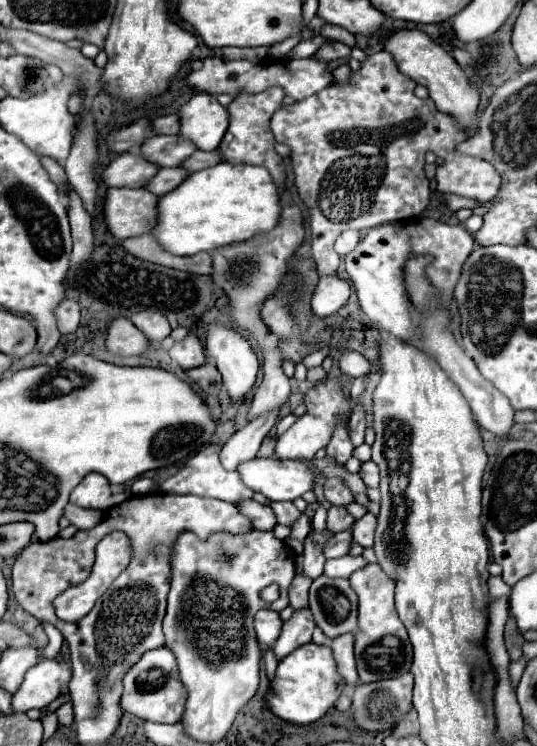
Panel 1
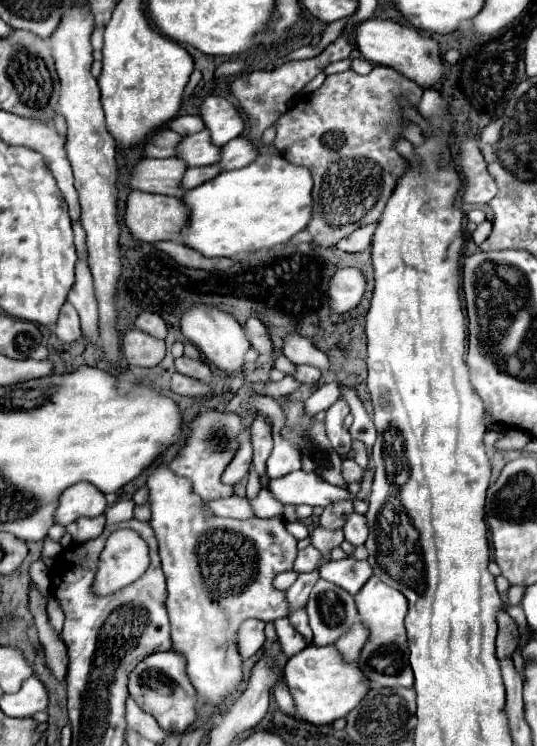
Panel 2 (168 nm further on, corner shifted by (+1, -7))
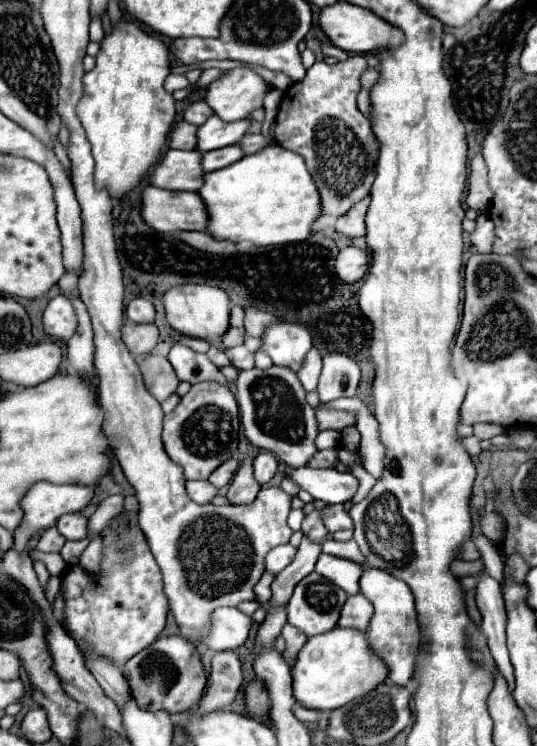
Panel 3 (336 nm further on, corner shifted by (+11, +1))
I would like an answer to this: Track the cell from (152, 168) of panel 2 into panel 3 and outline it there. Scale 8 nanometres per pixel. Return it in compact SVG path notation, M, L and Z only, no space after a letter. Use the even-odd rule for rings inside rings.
M168 150L162 164L156 166L150 182L168 190L200 190L206 174L200 160L202 152L196 150Z

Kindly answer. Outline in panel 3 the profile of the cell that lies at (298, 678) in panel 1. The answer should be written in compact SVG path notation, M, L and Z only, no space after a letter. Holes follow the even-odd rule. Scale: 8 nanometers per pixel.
M332 628L330 632L312 636L298 654L298 660L292 668L294 680L294 698L306 708L316 710L334 710L340 708L364 694L368 694L378 684L384 684L388 678L388 664L378 656L372 656L368 648L366 634L354 628Z

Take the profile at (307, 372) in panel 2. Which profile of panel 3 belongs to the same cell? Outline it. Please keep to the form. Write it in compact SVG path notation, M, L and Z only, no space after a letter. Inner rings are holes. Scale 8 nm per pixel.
M276 320L266 326L260 350L266 352L276 366L288 366L296 372L312 347L313 337L307 325Z

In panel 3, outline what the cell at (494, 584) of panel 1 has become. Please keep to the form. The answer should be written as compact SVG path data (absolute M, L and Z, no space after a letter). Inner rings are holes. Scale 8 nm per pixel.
M455 560L452 562L450 566L450 571L452 574L462 577L462 576L470 576L470 574L474 574L474 572L478 572L482 566L482 560L476 561L464 561L464 560Z

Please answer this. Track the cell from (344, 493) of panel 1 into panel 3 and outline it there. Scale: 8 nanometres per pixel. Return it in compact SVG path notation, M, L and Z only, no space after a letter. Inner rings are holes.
M314 510L312 514L308 514L302 522L302 534L308 536L314 544L322 544L328 536L328 530L324 528L322 520L320 520L320 510Z

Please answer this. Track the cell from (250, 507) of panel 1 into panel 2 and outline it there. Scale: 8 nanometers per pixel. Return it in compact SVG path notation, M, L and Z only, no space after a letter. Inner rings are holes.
M230 496L230 498L212 500L212 502L208 502L208 506L216 516L222 516L222 518L234 518L234 520L254 518L254 510L252 510L248 498Z

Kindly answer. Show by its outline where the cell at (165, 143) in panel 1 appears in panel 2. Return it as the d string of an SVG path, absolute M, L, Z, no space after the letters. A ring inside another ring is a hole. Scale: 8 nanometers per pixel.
M204 130L184 136L176 148L176 158L184 160L190 168L216 164L218 156L220 156L220 148L210 142L210 134Z

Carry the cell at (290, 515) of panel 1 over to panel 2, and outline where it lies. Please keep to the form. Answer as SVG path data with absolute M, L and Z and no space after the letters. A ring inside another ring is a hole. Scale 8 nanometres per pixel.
M262 488L258 492L258 496L250 502L250 506L254 508L254 514L260 518L282 516L282 512L284 512L284 506L278 500L272 500L272 494L266 488Z

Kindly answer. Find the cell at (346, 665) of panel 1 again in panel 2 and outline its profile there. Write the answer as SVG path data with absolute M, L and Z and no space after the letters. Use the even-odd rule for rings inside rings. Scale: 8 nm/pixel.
M356 622L356 624L342 636L342 640L336 642L336 648L342 652L342 658L344 658L346 662L354 662L354 660L358 660L360 650L364 648L366 640L368 640L368 630L366 630L366 626L364 626L362 622Z

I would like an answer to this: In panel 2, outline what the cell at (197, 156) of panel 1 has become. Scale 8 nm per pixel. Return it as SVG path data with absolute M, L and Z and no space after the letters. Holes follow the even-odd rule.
M238 136L236 140L230 140L226 146L222 146L218 166L222 170L236 170L254 162L256 156L258 156L258 148L254 148L252 142L244 140L244 136Z

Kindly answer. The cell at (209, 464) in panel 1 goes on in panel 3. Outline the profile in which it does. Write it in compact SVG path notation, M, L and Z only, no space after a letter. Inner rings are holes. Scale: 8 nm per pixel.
M200 382L190 388L190 392L178 402L178 406L164 416L164 432L162 440L166 442L168 456L184 468L184 476L188 480L208 480L208 476L226 460L238 454L238 432L240 432L240 418L238 418L238 404L234 394L226 384L218 382Z

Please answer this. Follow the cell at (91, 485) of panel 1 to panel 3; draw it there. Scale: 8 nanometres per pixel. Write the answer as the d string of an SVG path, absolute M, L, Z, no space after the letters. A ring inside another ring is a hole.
M36 482L36 484L32 484L32 488L28 488L24 498L20 500L20 504L22 504L20 508L24 512L24 518L22 518L20 526L14 530L14 546L22 552L32 536L36 536L42 530L54 526L60 516L70 514L70 512L80 512L92 500L92 496L94 496L94 488L90 488L90 486L52 484L52 482Z

